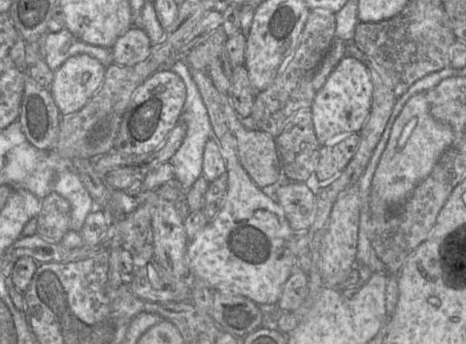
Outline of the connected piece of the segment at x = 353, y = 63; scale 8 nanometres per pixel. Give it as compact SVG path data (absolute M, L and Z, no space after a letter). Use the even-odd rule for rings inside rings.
M346 54L328 76L320 90L316 92L310 108L314 131L320 145L334 144L338 138L334 136L342 133L359 133L370 113L373 85L367 67L356 58Z

